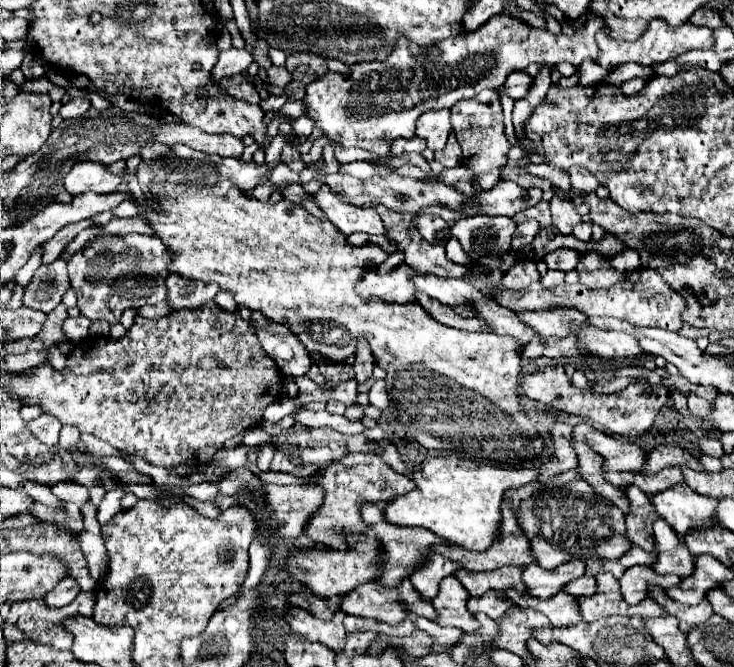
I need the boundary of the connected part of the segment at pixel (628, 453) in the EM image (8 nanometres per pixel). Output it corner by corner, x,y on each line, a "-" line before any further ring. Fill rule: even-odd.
587,424
574,427
573,437
588,443
596,453
600,453
606,459
604,471
642,473
642,465
646,463
648,453
636,443
626,441
626,439
614,439

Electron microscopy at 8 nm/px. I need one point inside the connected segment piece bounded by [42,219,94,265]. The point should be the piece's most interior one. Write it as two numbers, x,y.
57,244

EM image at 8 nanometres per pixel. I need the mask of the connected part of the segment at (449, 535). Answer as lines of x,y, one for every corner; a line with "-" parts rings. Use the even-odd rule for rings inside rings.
430,457
420,467
414,467
416,489
406,497
396,497
384,509
386,519
394,525
424,527
440,537
446,537
452,545
484,553
500,537
500,505
506,491
538,479
536,469
524,467
500,467
494,463
477,463
461,460
450,463
444,457

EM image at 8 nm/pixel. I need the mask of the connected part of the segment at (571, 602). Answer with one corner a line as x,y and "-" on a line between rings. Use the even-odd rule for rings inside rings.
562,591
562,593
554,595
552,599
538,599
538,601
540,603
536,605
536,609
542,611
544,615
548,615
548,619
554,627
570,627
570,625
582,623
578,601
570,593

